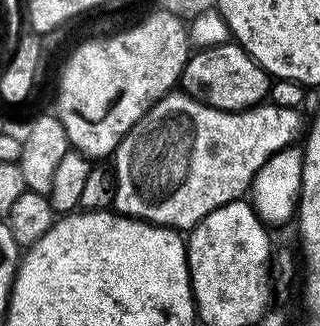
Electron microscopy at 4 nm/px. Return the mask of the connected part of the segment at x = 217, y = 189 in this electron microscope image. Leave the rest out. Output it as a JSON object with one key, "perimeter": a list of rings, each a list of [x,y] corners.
{"perimeter":[[[184,93],[164,95],[123,137],[123,141],[117,146],[117,150],[112,156],[111,164],[117,176],[112,210],[119,215],[127,215],[131,219],[141,219],[144,223],[158,223],[160,227],[172,227],[182,233],[188,232],[199,221],[203,221],[203,217],[207,217],[207,213],[242,198],[250,190],[255,173],[265,162],[284,147],[294,146],[302,138],[301,114],[302,112],[298,109],[283,109],[272,105],[258,105],[250,107],[248,111],[220,111],[214,107],[208,107],[206,103],[200,103],[198,99],[192,99],[190,95]]]}

